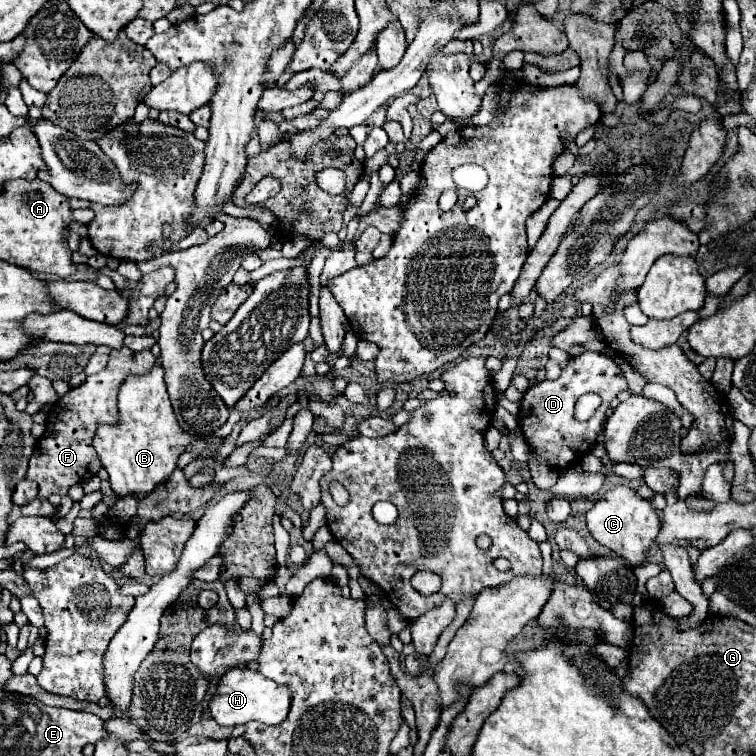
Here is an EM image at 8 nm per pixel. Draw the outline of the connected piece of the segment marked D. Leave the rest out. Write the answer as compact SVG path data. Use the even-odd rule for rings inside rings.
M584 352L580 356L570 358L566 368L562 370L560 378L554 382L538 382L536 386L528 388L522 396L522 406L520 406L520 430L524 434L526 444L530 450L534 450L540 458L548 460L548 464L556 470L566 470L572 468L578 460L578 456L588 454L594 448L596 436L602 430L606 422L606 410L610 408L610 400L618 396L618 392L626 390L624 384L624 374L618 368L616 362L612 362L604 354L596 352ZM594 392L602 398L600 408L594 412L594 416L586 422L576 422L574 420L574 404L582 394Z

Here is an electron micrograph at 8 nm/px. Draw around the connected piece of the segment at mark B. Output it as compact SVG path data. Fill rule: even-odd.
M156 364L150 374L128 376L118 394L120 424L100 426L94 436L94 448L102 466L110 474L110 484L116 496L136 496L142 500L158 486L164 486L174 472L180 454L186 446L202 440L184 432L174 416L164 384L164 370Z

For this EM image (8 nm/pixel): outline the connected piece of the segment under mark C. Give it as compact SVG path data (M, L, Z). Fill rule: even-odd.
M614 486L610 492L606 492L606 496L600 498L594 504L594 508L586 514L586 522L596 542L600 542L632 566L642 566L642 562L648 556L648 548L656 538L656 532L660 532L660 520L656 516L652 502L640 498L628 486Z

